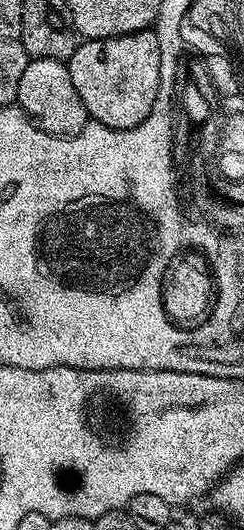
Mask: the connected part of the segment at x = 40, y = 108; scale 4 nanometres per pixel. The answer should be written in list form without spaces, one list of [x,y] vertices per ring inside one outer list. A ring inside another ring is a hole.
[[[30,58],[27,61],[24,76],[20,76],[20,88],[16,102],[42,129],[61,138],[74,137],[75,134],[80,133],[86,127],[88,121],[84,100],[80,100],[80,92],[76,92],[76,88],[72,84],[70,67],[65,61],[57,58]]]

